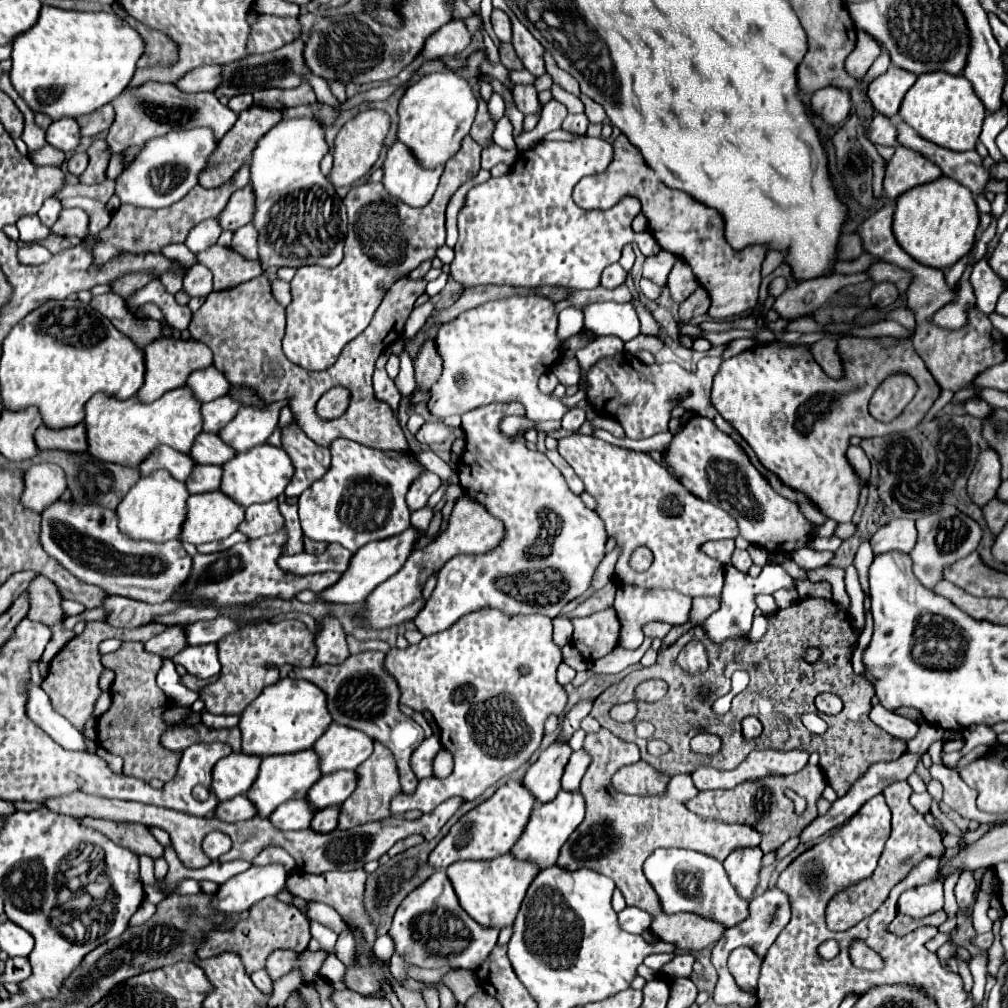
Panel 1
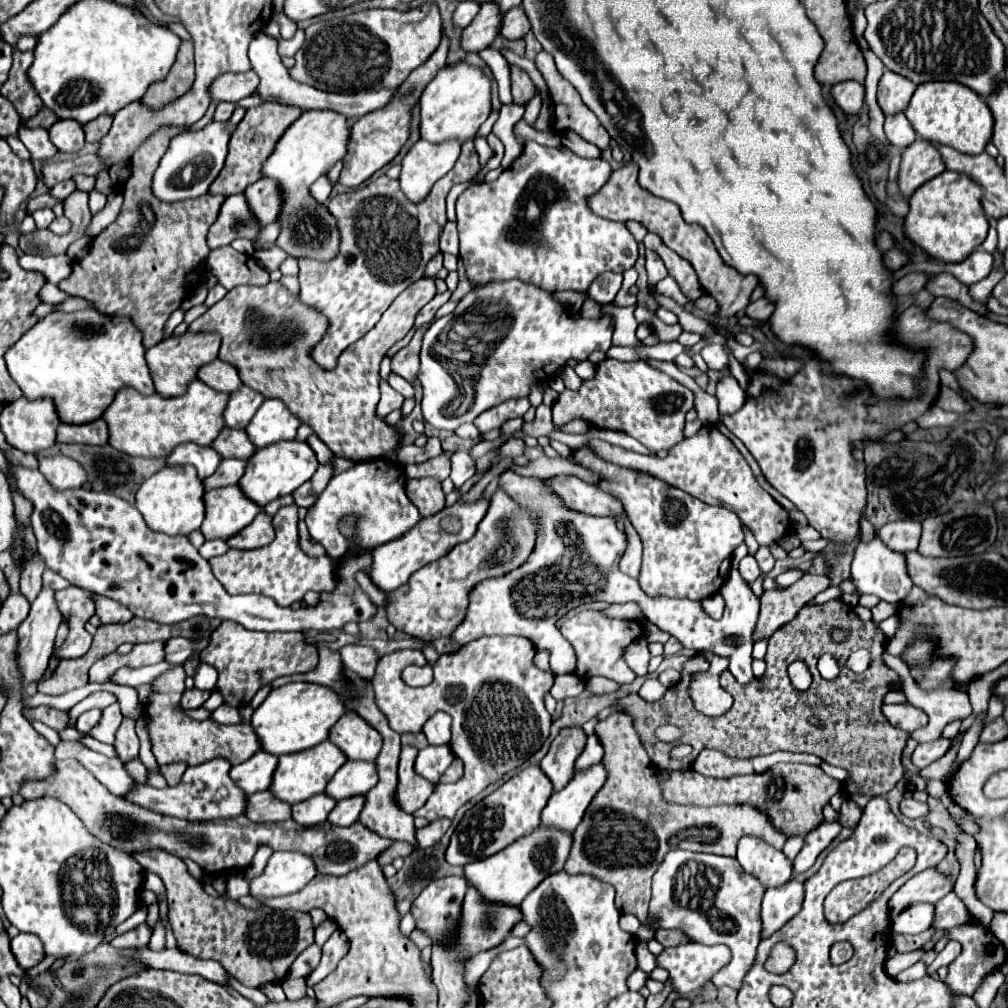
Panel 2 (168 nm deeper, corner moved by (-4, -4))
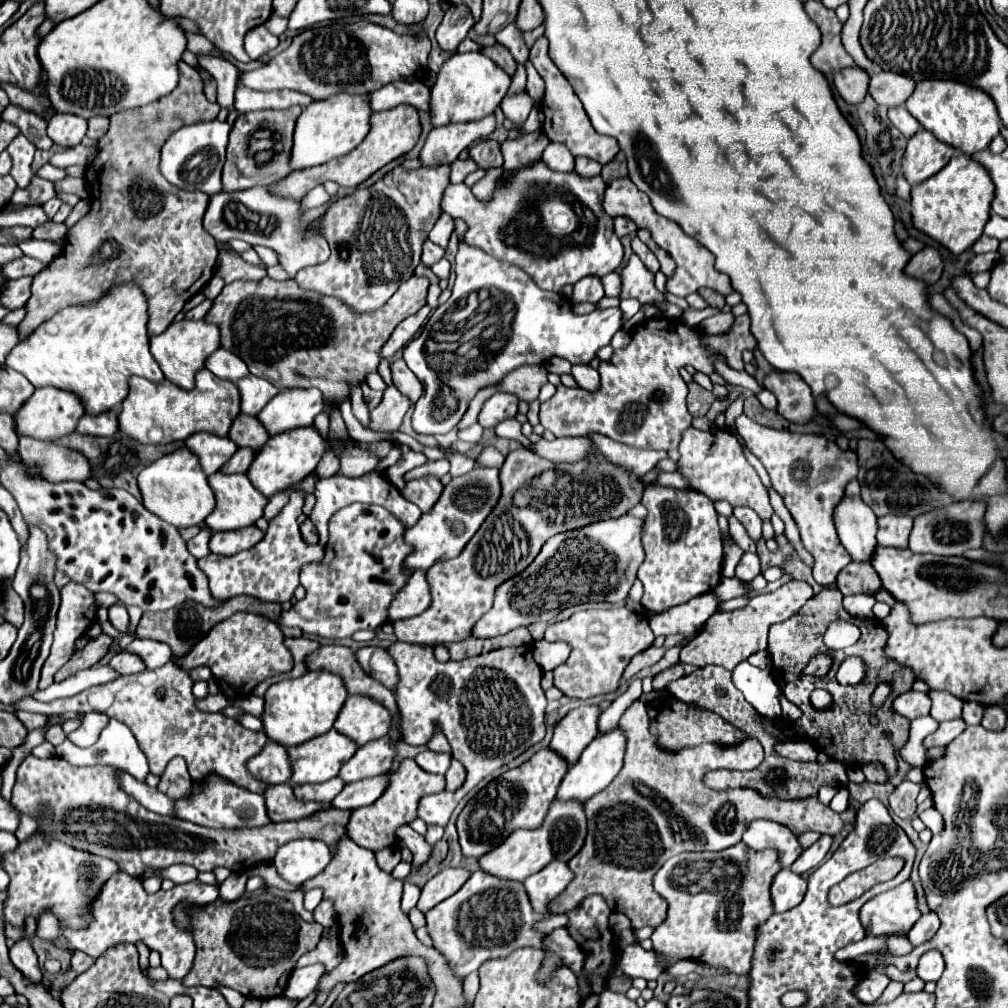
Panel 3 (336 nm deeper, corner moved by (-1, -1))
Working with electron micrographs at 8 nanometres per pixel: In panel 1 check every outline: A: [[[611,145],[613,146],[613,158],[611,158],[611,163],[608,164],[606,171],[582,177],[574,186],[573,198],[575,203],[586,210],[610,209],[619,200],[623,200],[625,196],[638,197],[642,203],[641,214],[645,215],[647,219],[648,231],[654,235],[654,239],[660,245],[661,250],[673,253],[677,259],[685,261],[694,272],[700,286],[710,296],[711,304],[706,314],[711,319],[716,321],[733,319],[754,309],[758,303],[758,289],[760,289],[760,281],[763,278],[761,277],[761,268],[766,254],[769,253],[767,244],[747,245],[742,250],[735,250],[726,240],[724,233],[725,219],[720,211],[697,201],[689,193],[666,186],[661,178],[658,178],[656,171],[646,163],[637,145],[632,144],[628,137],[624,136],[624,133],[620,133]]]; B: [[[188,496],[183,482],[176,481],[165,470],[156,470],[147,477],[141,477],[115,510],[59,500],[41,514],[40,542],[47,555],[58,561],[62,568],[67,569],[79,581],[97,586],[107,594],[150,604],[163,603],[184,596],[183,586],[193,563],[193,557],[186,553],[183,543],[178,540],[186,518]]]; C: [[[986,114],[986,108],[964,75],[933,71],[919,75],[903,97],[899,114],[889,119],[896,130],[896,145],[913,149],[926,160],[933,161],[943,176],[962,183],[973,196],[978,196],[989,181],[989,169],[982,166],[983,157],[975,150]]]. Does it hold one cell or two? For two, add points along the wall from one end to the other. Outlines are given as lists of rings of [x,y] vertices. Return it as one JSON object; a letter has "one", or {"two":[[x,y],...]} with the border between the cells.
{"A":"one","B":{"two":[[115,510],[118,529],[130,539],[160,543],[177,538]]},"C":{"two":[[899,114],[919,136],[931,142],[957,151],[974,150]]}}

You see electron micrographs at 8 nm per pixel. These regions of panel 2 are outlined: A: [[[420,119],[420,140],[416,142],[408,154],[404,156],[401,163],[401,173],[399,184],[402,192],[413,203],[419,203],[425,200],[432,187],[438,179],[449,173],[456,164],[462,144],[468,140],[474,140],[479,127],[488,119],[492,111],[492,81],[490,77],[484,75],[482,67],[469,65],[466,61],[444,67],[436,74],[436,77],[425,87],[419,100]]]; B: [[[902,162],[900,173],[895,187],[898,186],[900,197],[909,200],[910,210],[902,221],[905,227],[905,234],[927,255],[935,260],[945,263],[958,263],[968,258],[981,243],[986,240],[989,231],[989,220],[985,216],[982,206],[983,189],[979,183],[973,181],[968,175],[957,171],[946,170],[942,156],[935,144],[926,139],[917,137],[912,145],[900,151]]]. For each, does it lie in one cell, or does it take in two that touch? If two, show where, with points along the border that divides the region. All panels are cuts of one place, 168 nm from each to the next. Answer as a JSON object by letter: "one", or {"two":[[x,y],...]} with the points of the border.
{"A":{"two":[[420,138],[438,143],[456,138],[462,142]]},"B":{"two":[[945,170],[924,182],[908,199]]}}

